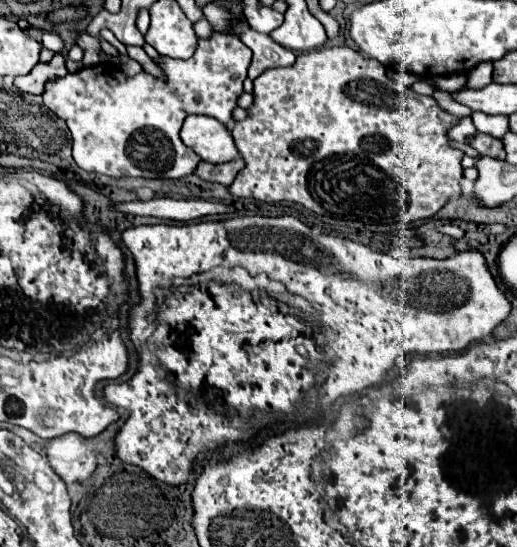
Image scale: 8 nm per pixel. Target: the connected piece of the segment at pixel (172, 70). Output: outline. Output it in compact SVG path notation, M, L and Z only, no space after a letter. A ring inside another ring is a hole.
M211 30L209 38L199 38L197 48L191 58L177 60L169 56L159 56L155 64L161 68L165 78L157 78L165 88L179 94L181 110L187 114L203 114L217 118L223 126L231 128L235 124L233 110L243 94L243 80L247 78L247 68L251 64L251 50L245 48L237 32L217 32Z

